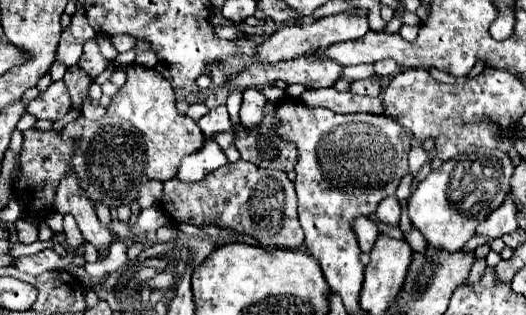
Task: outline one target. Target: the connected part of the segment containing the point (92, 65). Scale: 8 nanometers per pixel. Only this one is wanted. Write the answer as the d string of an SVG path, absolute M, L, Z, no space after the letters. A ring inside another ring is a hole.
M90 39L90 41L84 43L84 53L82 53L78 65L94 79L94 77L98 77L104 69L110 67L110 61L102 57L102 53L100 53L100 49L98 49L98 43L96 43L94 39Z

